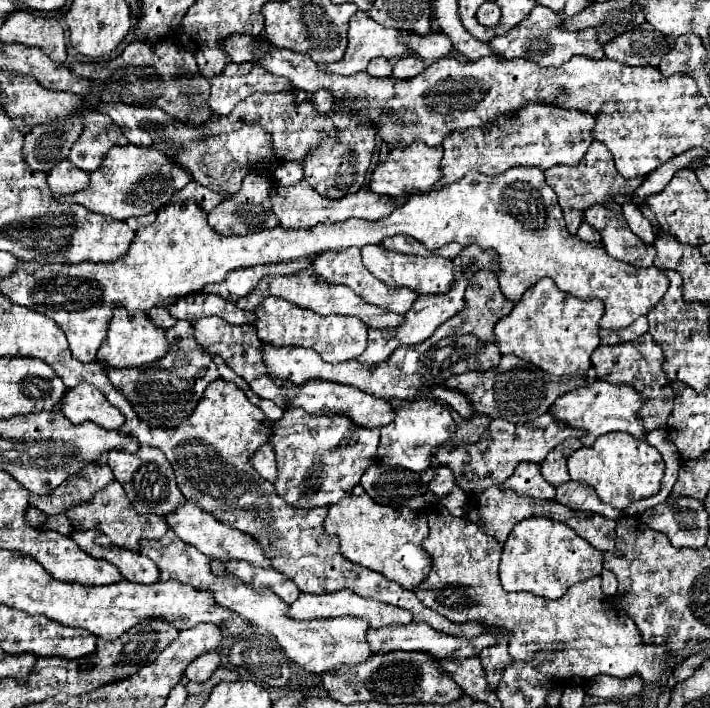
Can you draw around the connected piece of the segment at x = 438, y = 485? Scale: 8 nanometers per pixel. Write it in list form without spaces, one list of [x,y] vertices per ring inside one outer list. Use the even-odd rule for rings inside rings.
[[[437,467],[437,475],[435,479],[429,483],[429,489],[435,493],[435,497],[445,499],[449,495],[449,491],[455,487],[455,475],[449,467]]]

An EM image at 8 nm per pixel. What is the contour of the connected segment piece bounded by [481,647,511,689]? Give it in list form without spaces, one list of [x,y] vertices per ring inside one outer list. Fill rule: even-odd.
[[[491,647],[491,649],[485,649],[481,661],[483,661],[483,667],[487,671],[489,685],[495,689],[495,685],[499,681],[499,669],[505,667],[511,661],[507,647]]]

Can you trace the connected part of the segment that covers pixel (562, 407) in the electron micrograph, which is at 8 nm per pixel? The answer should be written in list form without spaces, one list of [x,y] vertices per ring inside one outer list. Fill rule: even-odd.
[[[597,379],[595,383],[591,383],[587,387],[579,387],[579,389],[573,389],[569,393],[563,393],[563,397],[559,397],[555,401],[555,405],[551,407],[551,413],[559,421],[565,421],[565,423],[579,427],[579,429],[587,429],[587,435],[581,437],[581,441],[583,441],[585,447],[589,447],[589,445],[593,445],[593,441],[597,437],[611,433],[611,431],[627,431],[633,437],[643,439],[647,433],[645,433],[643,421],[637,417],[637,411],[643,407],[643,403],[645,401],[635,391],[635,387],[631,387],[631,385],[611,385],[607,381]]]

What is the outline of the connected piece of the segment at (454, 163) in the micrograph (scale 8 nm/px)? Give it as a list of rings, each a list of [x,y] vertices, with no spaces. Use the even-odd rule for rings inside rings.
[[[533,103],[523,105],[519,117],[503,117],[499,121],[499,129],[491,129],[491,139],[445,139],[445,155],[443,155],[443,179],[433,189],[441,189],[453,181],[459,181],[467,171],[477,169],[485,175],[499,175],[509,167],[517,165],[535,165],[543,171],[551,165],[577,165],[589,145],[593,143],[593,127],[597,119],[585,111],[565,111],[557,105]],[[499,133],[499,137],[497,137]]]

